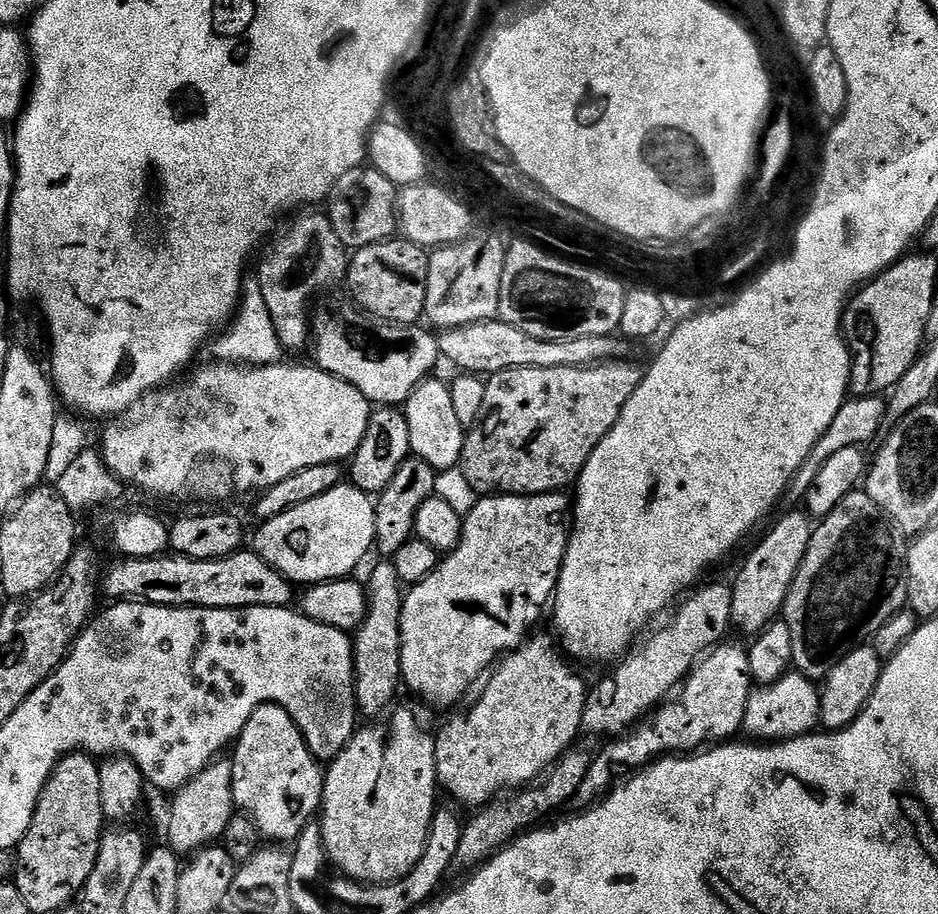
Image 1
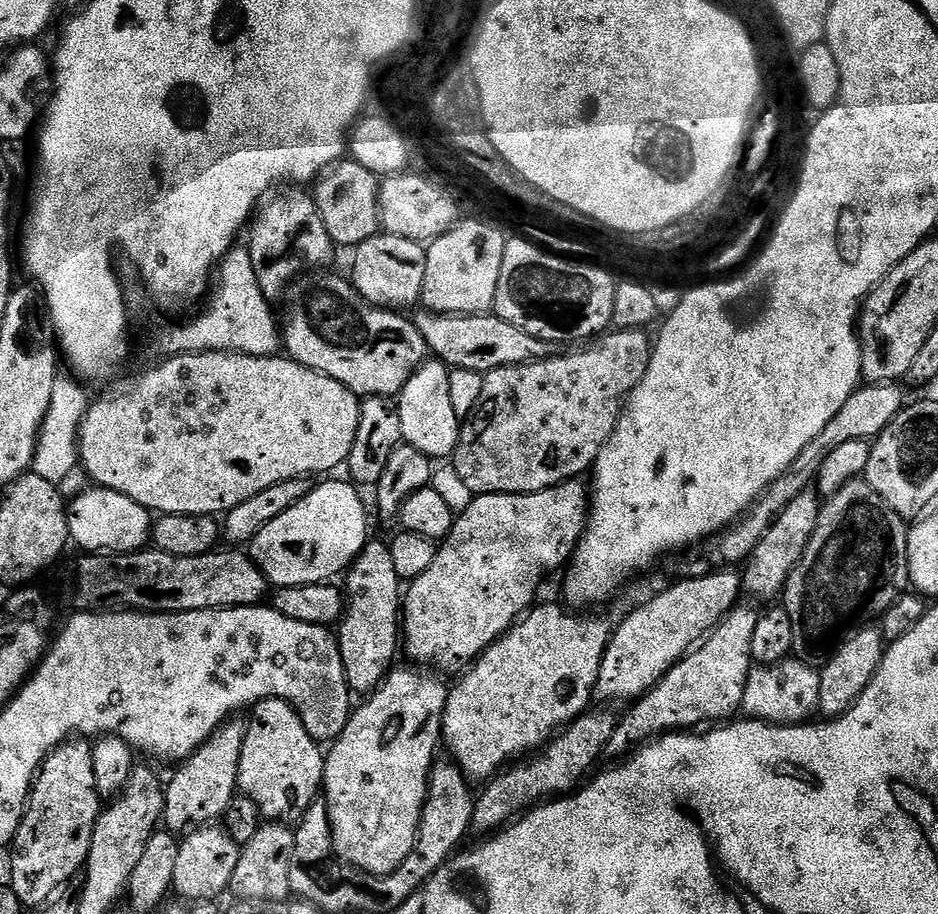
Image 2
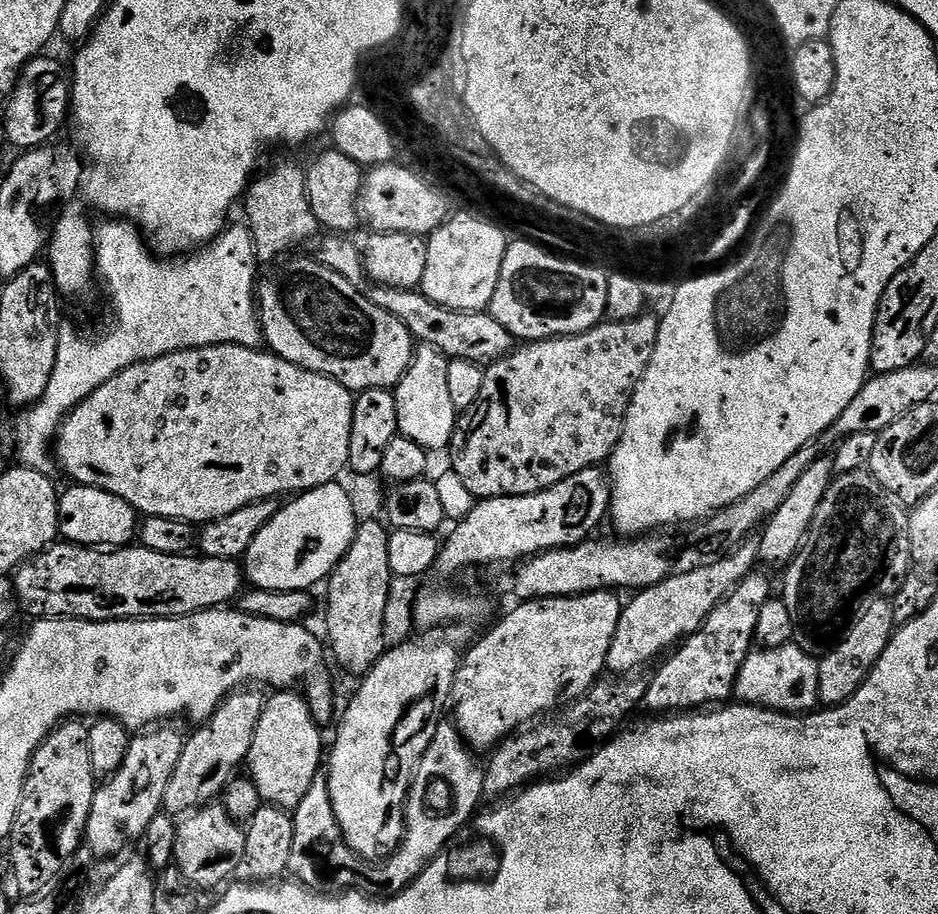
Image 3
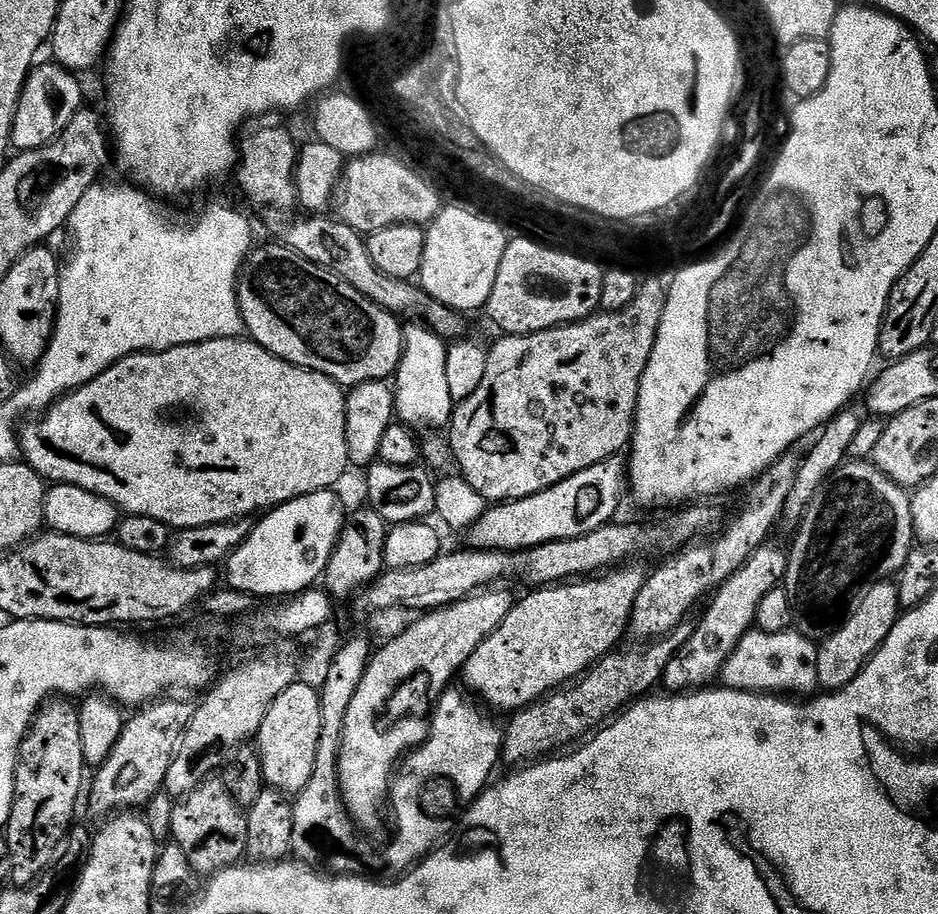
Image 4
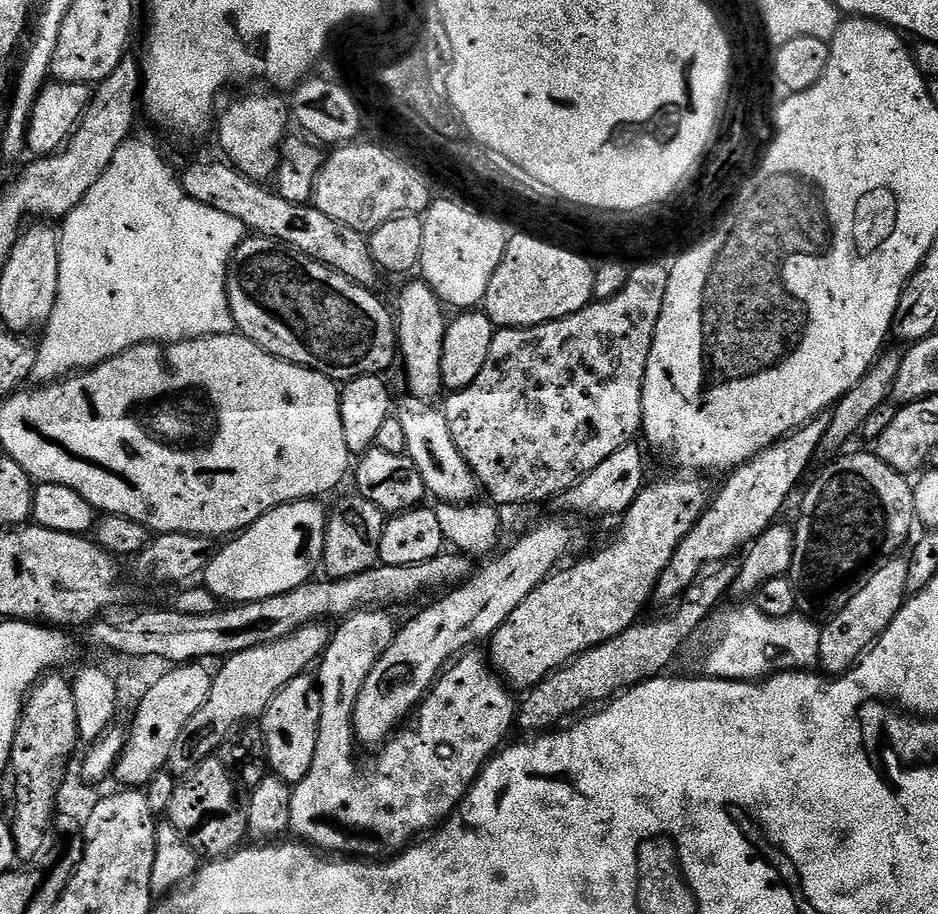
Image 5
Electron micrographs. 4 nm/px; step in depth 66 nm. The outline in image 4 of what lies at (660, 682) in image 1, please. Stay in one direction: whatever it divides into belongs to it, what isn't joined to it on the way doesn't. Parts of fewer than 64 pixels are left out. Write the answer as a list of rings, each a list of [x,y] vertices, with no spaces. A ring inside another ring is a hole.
[[[796,454],[775,460],[765,472],[747,485],[743,493],[744,505],[729,520],[727,517],[723,527],[708,538],[713,540],[705,539],[703,542],[689,544],[676,555],[667,557],[661,563],[664,564],[661,568],[645,575],[644,585],[642,590],[638,590],[638,598],[634,598],[632,613],[628,618],[627,635],[633,636],[633,641],[651,642],[674,631],[683,620],[693,615],[691,612],[700,599],[703,601],[711,597],[716,589],[721,588],[748,561],[750,554],[754,554],[758,546],[769,543],[771,536],[768,535],[776,522],[779,523],[786,498],[794,486],[794,478],[798,478],[800,462],[801,457]]]

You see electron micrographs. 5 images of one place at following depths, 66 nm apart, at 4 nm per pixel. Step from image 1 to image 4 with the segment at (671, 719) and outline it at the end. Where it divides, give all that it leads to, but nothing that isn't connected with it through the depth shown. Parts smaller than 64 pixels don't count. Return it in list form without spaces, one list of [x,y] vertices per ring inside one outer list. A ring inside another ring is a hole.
[[[775,542],[758,546],[754,554],[734,573],[721,588],[707,601],[708,609],[701,620],[695,621],[696,629],[690,634],[690,642],[678,650],[674,658],[670,658],[670,666],[666,666],[663,687],[669,693],[683,694],[703,690],[719,677],[721,668],[734,654],[738,642],[755,625],[758,602],[762,602],[762,594],[770,594],[770,590],[781,587],[784,575],[788,572],[788,552],[780,549]]]

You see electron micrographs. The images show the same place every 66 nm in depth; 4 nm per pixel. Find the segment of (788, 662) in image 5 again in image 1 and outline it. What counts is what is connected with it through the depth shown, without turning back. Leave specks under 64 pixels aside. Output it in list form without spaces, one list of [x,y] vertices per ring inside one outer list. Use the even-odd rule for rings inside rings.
[[[790,670],[778,682],[757,687],[750,694],[750,702],[746,702],[746,718],[743,731],[749,732],[756,742],[779,742],[792,740],[796,736],[807,736],[820,724],[820,693],[821,689],[813,681],[807,680],[801,672]]]

